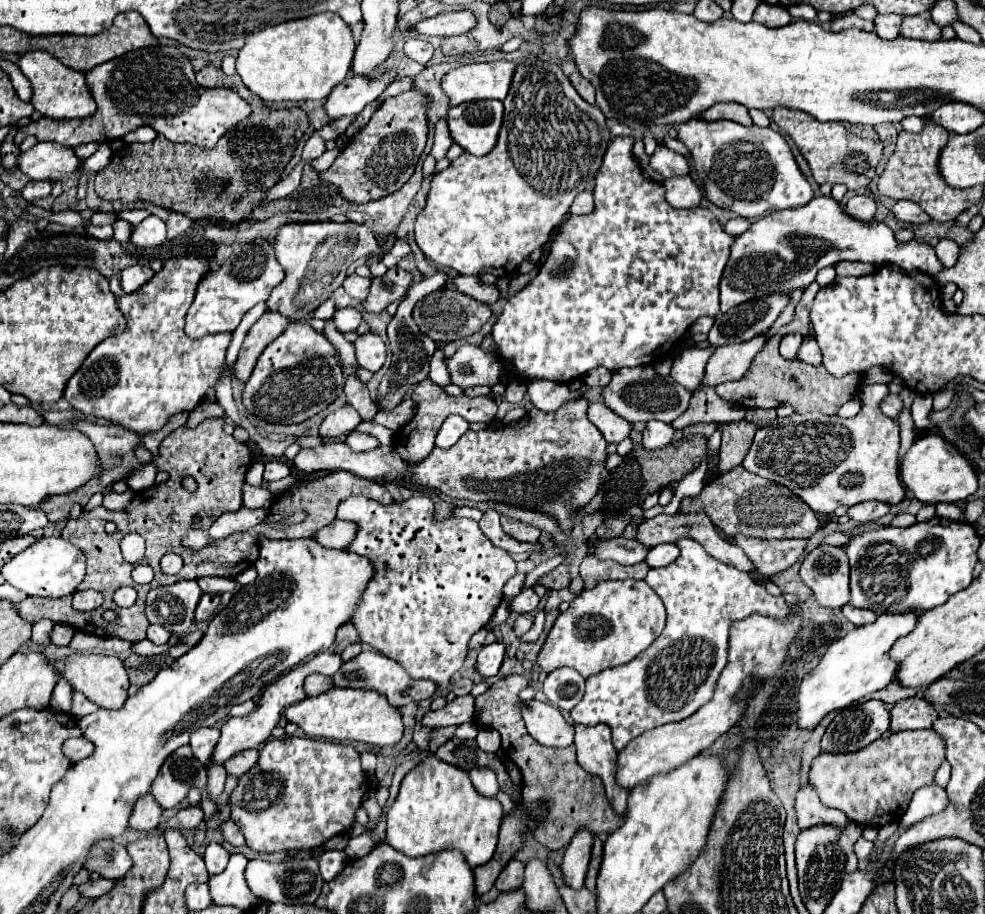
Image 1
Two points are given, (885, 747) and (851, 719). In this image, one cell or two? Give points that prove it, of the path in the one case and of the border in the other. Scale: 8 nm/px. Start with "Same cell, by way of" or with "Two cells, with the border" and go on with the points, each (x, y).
Two cells, with the border (823, 751), (832, 754), (857, 752), (889, 733)

